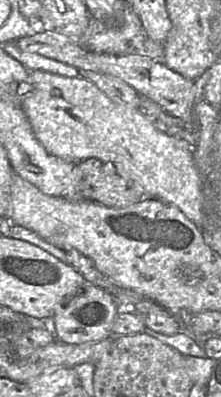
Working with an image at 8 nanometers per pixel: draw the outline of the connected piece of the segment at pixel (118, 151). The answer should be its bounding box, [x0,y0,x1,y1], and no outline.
[18,70,204,228]

